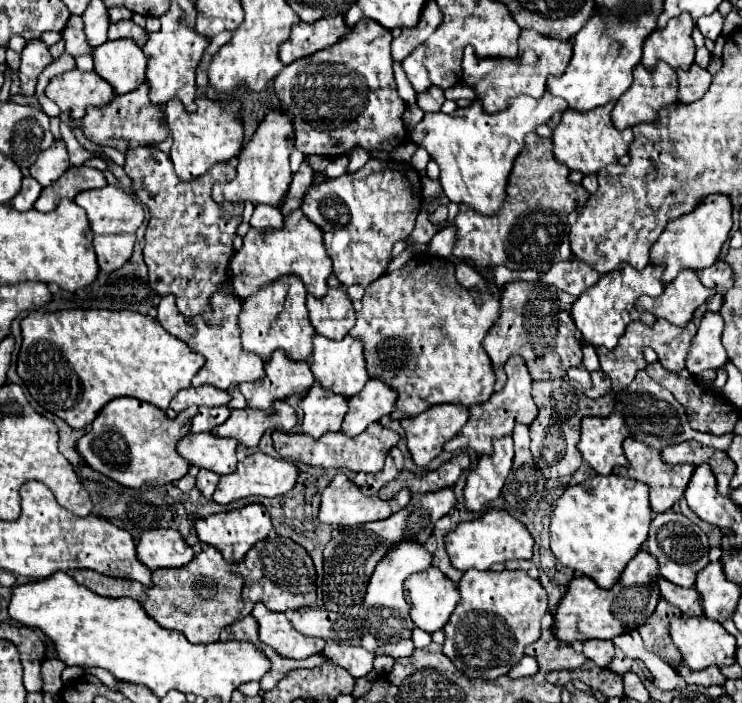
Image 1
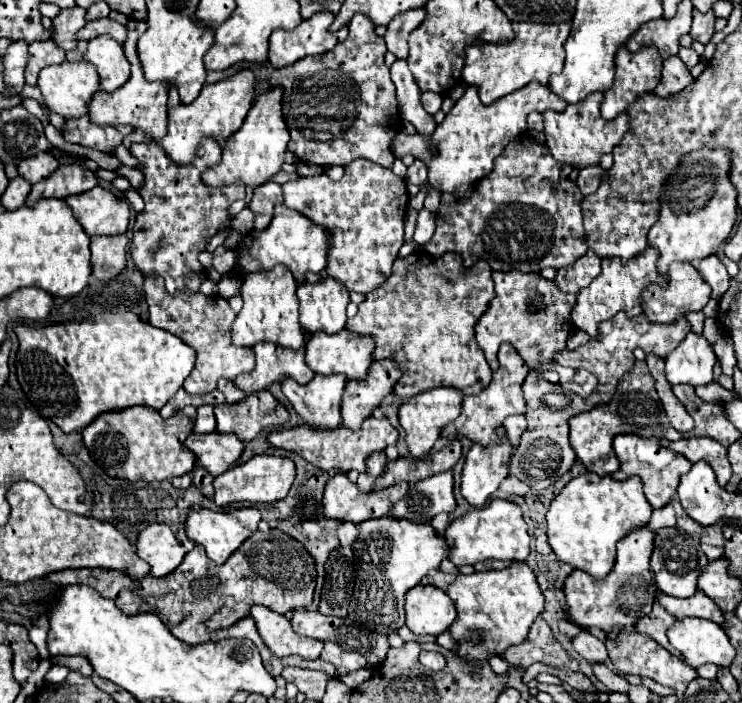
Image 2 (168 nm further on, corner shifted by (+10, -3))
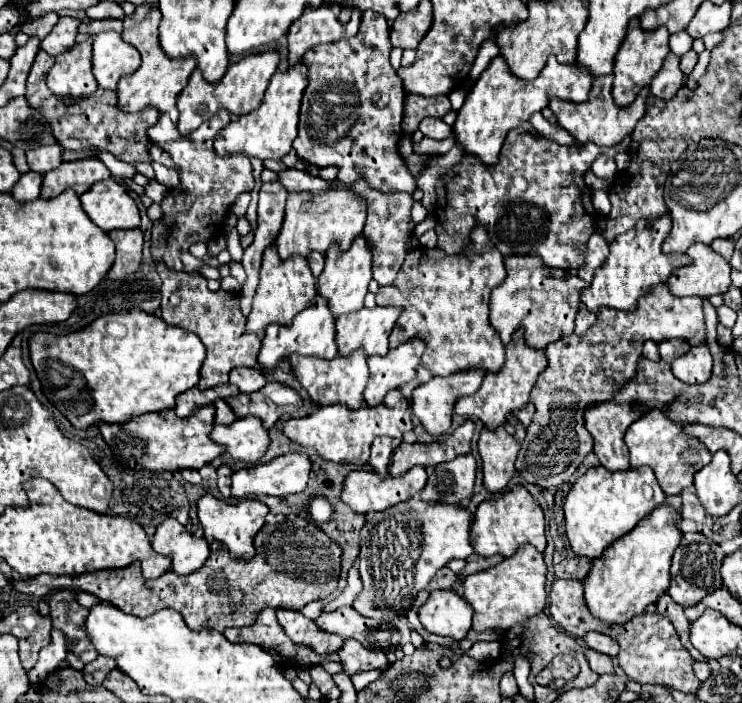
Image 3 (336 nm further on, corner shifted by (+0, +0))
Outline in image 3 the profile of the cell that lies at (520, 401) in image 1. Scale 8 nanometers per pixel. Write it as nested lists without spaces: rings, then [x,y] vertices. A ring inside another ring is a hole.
[[[516,329],[516,333],[512,335],[512,341],[506,345],[506,363],[498,373],[488,373],[480,385],[480,389],[470,395],[470,397],[462,397],[456,407],[454,413],[462,415],[466,419],[480,419],[484,423],[486,429],[496,429],[500,427],[506,417],[516,411],[516,409],[524,409],[524,405],[530,399],[530,391],[540,375],[540,371],[544,371],[548,365],[544,351],[536,351],[530,349],[524,343],[524,329]]]

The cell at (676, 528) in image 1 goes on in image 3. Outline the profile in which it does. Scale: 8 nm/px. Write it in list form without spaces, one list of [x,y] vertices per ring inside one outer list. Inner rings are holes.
[[[684,533],[672,557],[672,583],[670,583],[668,595],[682,607],[696,605],[704,595],[722,587],[722,579],[720,579],[722,559],[724,559],[724,551],[720,549],[720,545],[716,545],[714,541],[708,541],[700,533]]]

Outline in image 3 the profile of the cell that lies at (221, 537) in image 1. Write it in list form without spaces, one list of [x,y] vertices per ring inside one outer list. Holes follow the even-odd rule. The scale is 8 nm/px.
[[[202,495],[198,499],[198,519],[204,529],[206,539],[216,539],[230,551],[232,559],[252,559],[254,557],[254,535],[264,527],[264,517],[268,515],[268,507],[256,499],[240,501],[238,505],[228,505],[212,495]]]

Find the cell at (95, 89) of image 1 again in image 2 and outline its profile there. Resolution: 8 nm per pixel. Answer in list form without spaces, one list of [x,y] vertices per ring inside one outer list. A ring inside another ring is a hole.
[[[64,60],[62,64],[42,68],[40,78],[38,78],[38,88],[42,90],[42,96],[46,98],[50,110],[54,110],[56,114],[60,114],[64,118],[66,116],[78,118],[78,116],[86,114],[94,92],[98,92],[98,72],[96,72],[94,64],[90,64],[86,60],[80,60],[80,62]]]

